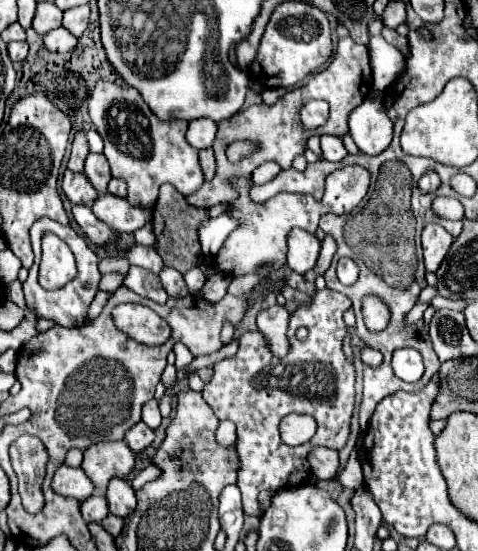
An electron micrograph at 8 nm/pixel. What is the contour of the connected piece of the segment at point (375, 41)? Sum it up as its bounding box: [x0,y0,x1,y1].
[368,19,406,91]

